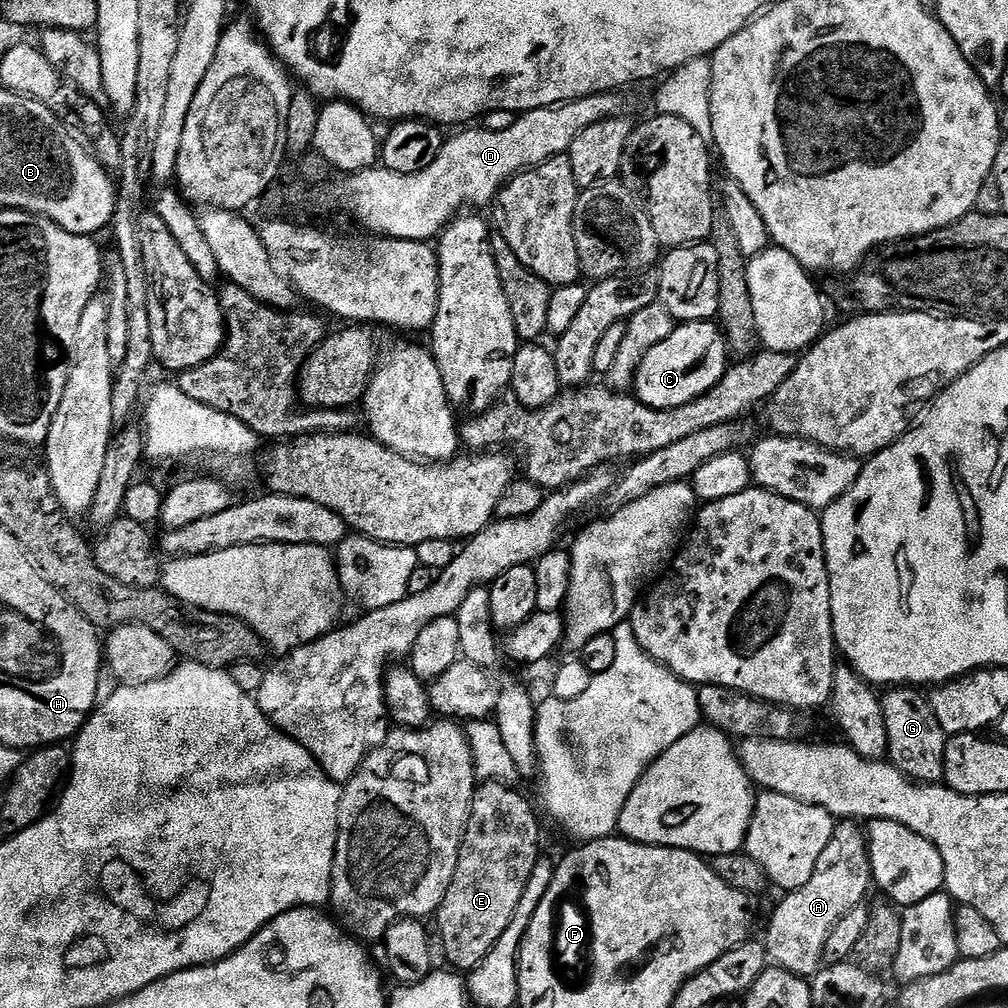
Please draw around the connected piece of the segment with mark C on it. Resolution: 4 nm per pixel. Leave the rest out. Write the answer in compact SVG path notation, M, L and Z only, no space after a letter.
M710 320L677 323L674 334L670 334L666 342L658 342L658 346L654 346L654 350L650 350L650 354L646 354L646 358L642 360L642 366L636 372L634 395L637 400L641 400L651 408L686 406L686 402L694 402L702 398L702 394L714 390L714 386L722 382L725 372L730 367L728 356L730 357L729 340L719 323Z

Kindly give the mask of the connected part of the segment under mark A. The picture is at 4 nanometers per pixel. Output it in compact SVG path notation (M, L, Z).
M856 822L837 823L836 832L830 840L830 846L822 852L822 858L806 886L789 891L788 896L772 914L772 921L768 924L768 940L766 947L769 957L779 967L786 968L791 972L805 978L815 977L821 968L825 967L826 959L830 952L832 935L844 918L855 908L865 903L868 891L873 891L874 881L872 878L872 857L868 849L868 837L865 829Z

